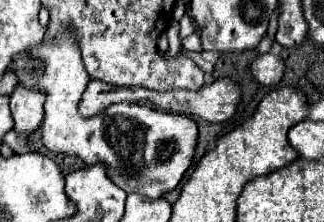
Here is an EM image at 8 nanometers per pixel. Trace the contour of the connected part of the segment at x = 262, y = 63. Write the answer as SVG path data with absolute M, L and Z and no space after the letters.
M276 52L260 54L250 64L250 74L260 84L264 84L264 80L266 80L268 86L278 84L280 78L282 78L282 72L284 72L284 60Z

